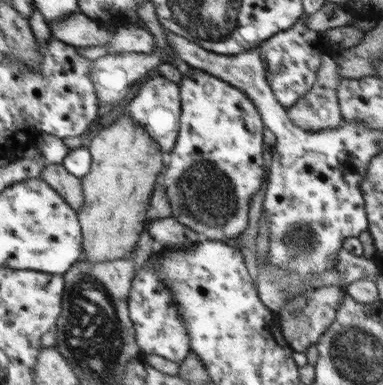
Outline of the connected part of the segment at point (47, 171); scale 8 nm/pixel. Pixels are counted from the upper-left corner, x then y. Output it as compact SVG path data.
M48 163L42 168L40 178L47 181L56 192L61 193L72 208L82 208L84 192L81 179L70 174L62 164Z

